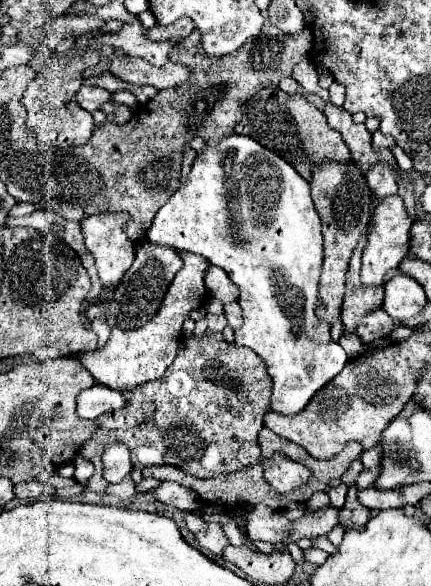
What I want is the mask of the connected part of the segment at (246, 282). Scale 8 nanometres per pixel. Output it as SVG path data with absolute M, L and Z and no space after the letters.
M232 134L228 138L224 138L216 148L206 146L194 160L192 164L192 172L190 178L184 186L178 188L178 192L172 194L172 198L156 212L154 222L148 230L148 240L156 242L156 244L164 244L164 246L172 246L176 250L184 250L184 252L192 252L192 254L200 254L204 256L210 264L220 266L228 278L240 288L240 306L242 306L242 318L244 324L240 328L234 330L236 334L236 344L248 346L250 350L254 350L268 368L268 374L274 380L274 388L272 388L272 410L280 412L280 414L298 414L306 408L306 404L310 402L310 398L326 384L330 382L336 374L340 374L340 370L344 368L344 364L348 362L346 352L342 350L340 344L336 344L330 338L330 326L324 324L324 320L318 320L316 316L316 304L318 304L318 280L320 280L320 272L322 272L322 232L320 232L320 216L314 210L314 202L310 198L310 186L308 182L290 166L286 164L286 160L282 160L278 154L274 154L272 150L260 146L256 140L252 140L250 136L242 136L242 134Z

